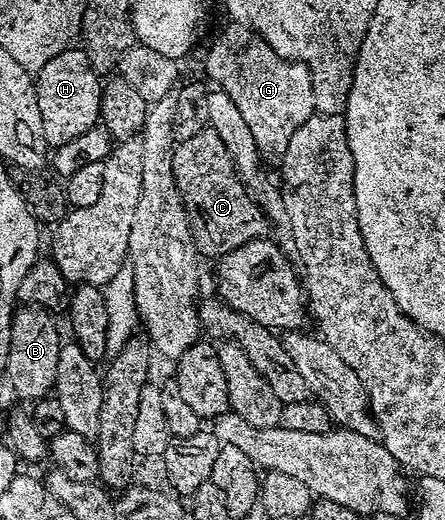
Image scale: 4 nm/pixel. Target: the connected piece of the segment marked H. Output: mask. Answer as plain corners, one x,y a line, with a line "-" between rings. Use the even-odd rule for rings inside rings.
70,46
62,54
58,54
42,66
40,72
35,73
36,97
38,110
42,114
42,134
46,134
46,142
53,149
58,149
66,142
74,142
78,134
86,134
86,130
97,127
100,119
100,90
101,77
92,69
90,58
86,58
83,47

